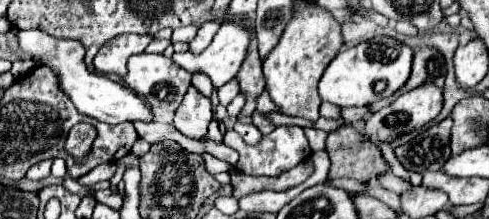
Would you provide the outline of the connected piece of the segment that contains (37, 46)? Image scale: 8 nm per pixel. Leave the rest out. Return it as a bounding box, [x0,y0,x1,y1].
[17,29,153,123]

